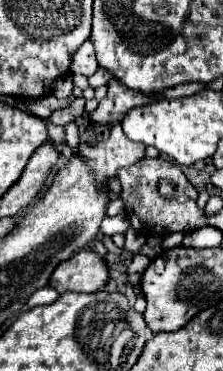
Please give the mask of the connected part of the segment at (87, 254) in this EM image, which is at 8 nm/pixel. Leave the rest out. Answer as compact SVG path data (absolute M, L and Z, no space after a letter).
M82 249L70 259L62 261L50 277L50 285L58 293L66 291L94 293L100 291L106 283L108 283L108 267L104 259L88 249Z

